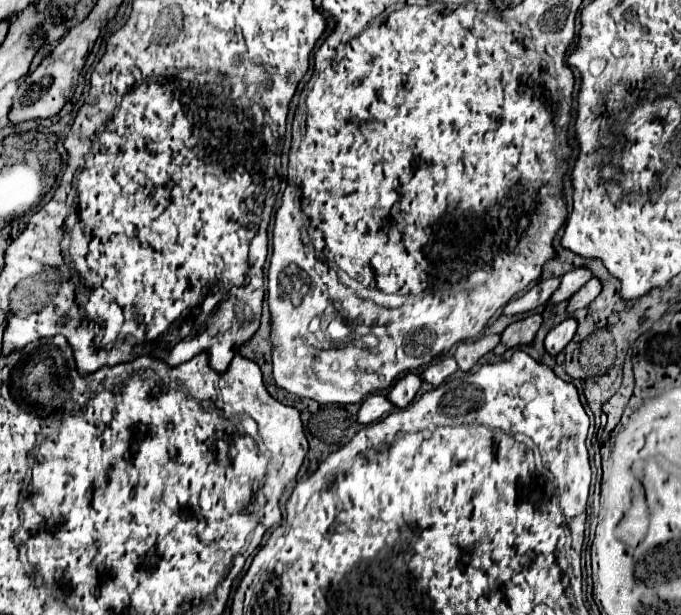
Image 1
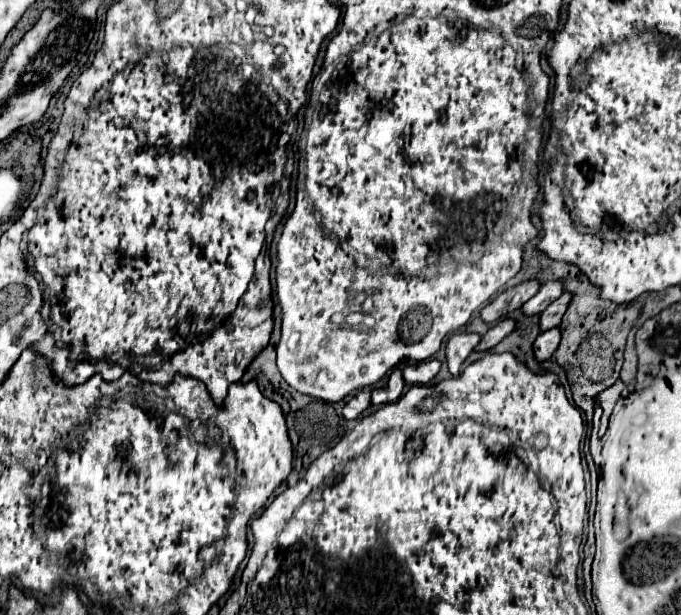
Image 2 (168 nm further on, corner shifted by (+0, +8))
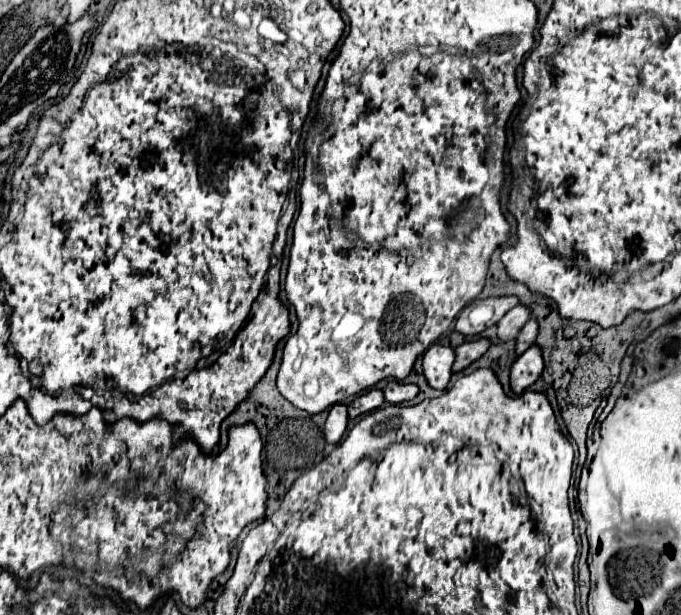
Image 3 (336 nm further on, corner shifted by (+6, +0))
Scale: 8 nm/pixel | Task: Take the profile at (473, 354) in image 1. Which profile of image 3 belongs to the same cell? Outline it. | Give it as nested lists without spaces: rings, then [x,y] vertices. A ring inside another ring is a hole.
[[[434,343],[426,353],[424,353],[424,359],[422,359],[422,369],[424,369],[424,375],[430,383],[430,387],[442,391],[446,389],[450,377],[452,377],[452,365],[456,361],[456,355],[454,355],[454,347],[444,347],[440,343]]]

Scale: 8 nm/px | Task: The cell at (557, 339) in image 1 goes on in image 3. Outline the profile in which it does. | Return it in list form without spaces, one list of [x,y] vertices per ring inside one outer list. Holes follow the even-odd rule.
[[[532,345],[512,365],[512,375],[510,375],[512,391],[522,393],[526,387],[530,387],[542,375],[542,369],[544,369],[542,349],[538,345]]]

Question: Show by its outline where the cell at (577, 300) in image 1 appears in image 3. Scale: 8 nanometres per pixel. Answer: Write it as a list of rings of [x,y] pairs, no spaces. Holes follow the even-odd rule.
[[[530,319],[522,327],[520,335],[516,337],[516,355],[522,355],[528,347],[532,347],[534,341],[536,341],[536,337],[538,337],[538,321],[536,319]]]

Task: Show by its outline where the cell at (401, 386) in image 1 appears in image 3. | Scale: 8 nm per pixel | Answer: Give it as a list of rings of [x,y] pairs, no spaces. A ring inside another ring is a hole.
[[[370,389],[370,391],[354,397],[348,405],[350,405],[350,417],[360,417],[364,413],[380,409],[384,405],[384,393],[380,389]]]

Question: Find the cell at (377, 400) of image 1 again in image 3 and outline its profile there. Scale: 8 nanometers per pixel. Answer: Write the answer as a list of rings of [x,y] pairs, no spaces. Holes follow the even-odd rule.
[[[336,403],[332,409],[330,409],[330,415],[328,415],[328,421],[326,421],[326,427],[324,427],[324,435],[326,435],[326,441],[328,443],[338,443],[344,435],[348,427],[348,407],[342,405],[342,403]]]

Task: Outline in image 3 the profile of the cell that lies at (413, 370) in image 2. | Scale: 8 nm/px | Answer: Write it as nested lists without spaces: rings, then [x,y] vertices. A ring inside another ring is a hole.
[[[388,381],[384,385],[384,395],[386,395],[386,403],[398,405],[398,403],[414,399],[418,395],[418,385],[414,385],[414,383],[400,383],[400,381]]]

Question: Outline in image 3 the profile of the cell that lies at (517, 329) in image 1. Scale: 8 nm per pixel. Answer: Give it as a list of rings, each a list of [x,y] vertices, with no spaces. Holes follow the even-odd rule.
[[[476,339],[476,341],[466,341],[462,345],[456,347],[456,361],[452,371],[462,371],[466,369],[472,361],[476,361],[478,357],[482,357],[490,347],[490,339]]]

